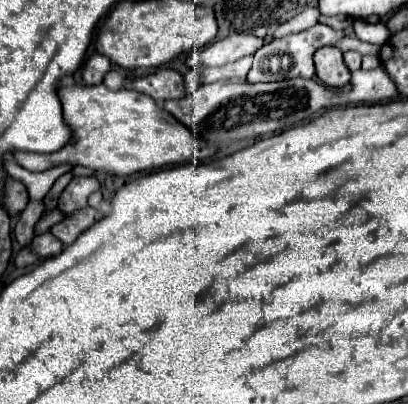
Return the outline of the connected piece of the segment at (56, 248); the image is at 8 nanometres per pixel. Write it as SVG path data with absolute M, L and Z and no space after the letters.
M50 233L36 235L28 247L30 247L38 257L42 257L42 259L52 257L52 255L58 255L58 253L62 251L62 243L60 243L60 241L54 241L54 237L50 237Z

